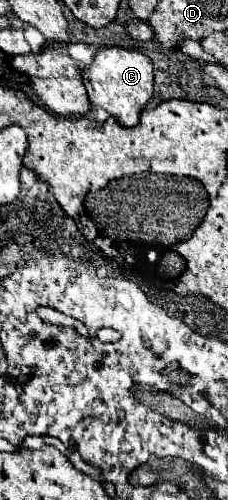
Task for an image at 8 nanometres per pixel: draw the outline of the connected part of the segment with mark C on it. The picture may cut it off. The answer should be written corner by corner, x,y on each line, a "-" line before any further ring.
122,47
98,49
92,65
82,75
84,75
84,85
88,91
90,105
94,109
102,107
124,127
134,127
140,119
140,113
152,99
152,83
154,83
152,61
138,51
128,51

